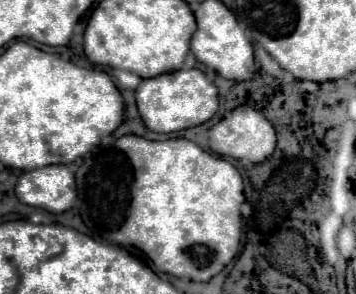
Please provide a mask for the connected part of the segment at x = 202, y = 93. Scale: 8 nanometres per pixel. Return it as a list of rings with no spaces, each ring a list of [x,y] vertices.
[[[179,69],[159,77],[143,79],[135,91],[135,101],[147,129],[157,133],[173,133],[201,125],[211,119],[219,107],[217,87],[199,69]]]

